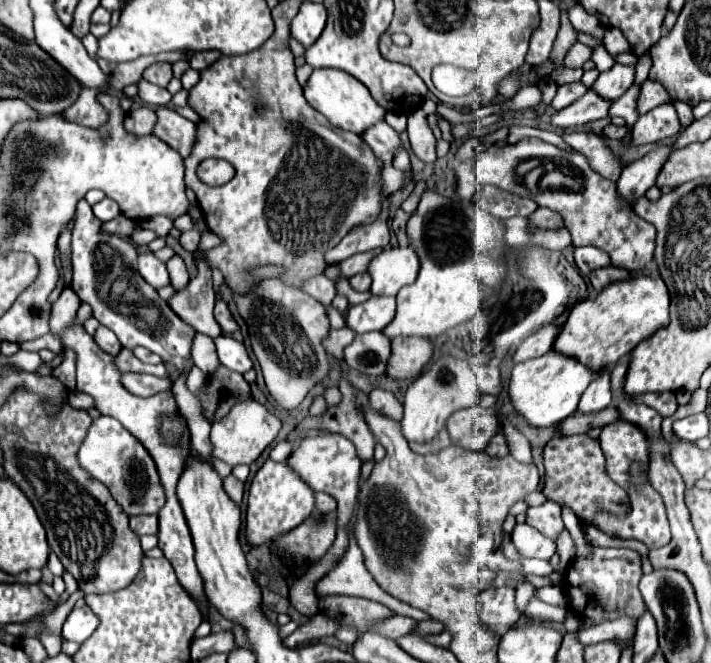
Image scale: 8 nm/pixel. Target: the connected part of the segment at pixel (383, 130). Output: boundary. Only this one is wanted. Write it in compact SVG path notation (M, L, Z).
M377 121L375 125L371 125L371 129L363 131L361 137L365 139L367 145L371 145L375 155L389 167L391 157L393 157L393 149L401 143L399 133L395 129L391 129L385 121Z

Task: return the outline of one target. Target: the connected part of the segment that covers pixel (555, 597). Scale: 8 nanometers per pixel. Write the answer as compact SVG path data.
M541 587L541 589L535 589L535 597L545 601L545 603L551 603L551 605L563 605L563 601L565 601L565 595L563 595L561 587Z

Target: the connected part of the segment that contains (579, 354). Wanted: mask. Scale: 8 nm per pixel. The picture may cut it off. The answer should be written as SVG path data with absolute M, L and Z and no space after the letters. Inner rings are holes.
M647 275L611 283L595 299L579 301L567 321L561 325L553 351L565 357L573 357L587 365L591 371L601 371L615 365L623 355L631 353L643 339L651 337L655 329L665 327L669 311L669 293L661 279Z

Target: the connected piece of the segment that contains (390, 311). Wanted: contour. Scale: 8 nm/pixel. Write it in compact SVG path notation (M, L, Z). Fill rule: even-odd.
M371 297L365 303L353 305L347 315L347 325L355 333L381 331L395 317L395 297Z

